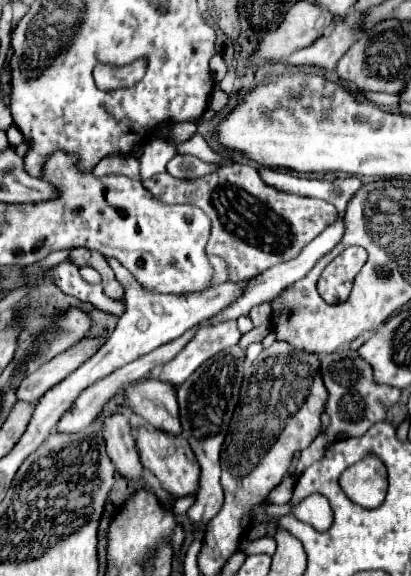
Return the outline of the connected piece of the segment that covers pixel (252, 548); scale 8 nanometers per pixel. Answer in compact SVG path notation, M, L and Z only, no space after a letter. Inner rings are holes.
M266 536L266 538L260 538L260 540L254 540L254 542L248 542L248 540L242 540L238 550L244 550L246 554L272 554L276 552L276 540L272 540L272 536Z

